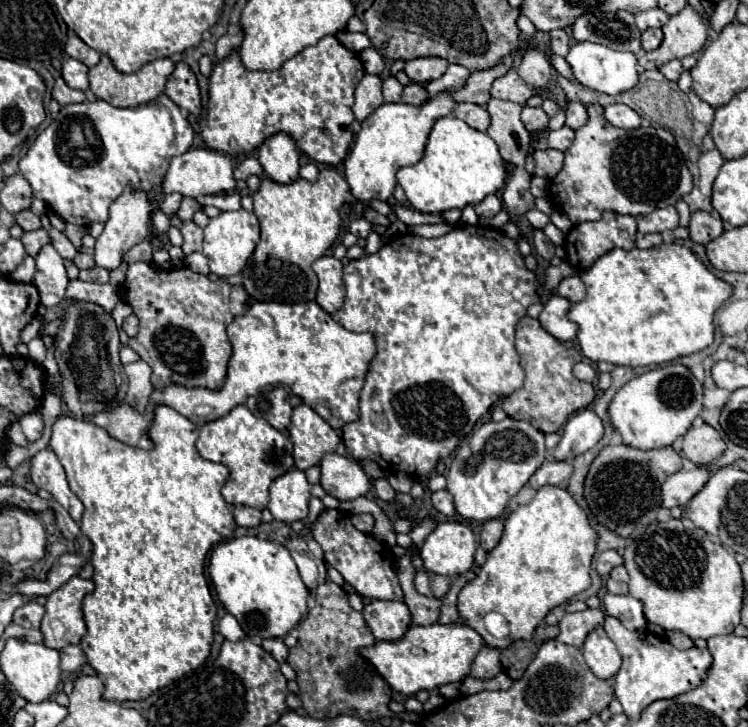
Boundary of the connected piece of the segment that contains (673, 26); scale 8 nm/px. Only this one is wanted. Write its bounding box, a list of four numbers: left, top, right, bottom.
[638,5,708,71]

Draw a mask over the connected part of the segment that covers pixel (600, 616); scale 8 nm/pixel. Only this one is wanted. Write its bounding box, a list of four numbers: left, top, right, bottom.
[558,609,604,647]

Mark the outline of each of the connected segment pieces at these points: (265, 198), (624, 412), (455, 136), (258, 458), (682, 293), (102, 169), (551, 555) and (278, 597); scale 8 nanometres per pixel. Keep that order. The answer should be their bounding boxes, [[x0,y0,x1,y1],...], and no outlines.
[[242,169,355,301],[608,365,702,449],[396,115,506,213],[196,405,294,509],[568,243,732,367],[20,95,194,229],[458,487,596,649],[208,535,310,639]]

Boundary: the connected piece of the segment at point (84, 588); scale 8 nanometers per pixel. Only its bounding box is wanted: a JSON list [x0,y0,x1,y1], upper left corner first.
[42,575,94,649]

